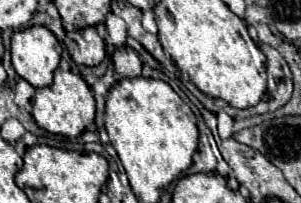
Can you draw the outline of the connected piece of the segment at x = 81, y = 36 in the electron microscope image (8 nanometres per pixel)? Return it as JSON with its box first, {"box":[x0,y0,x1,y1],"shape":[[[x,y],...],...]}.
{"box":[64,26,106,66],"shape":[[[92,26],[68,32],[64,38],[64,44],[76,64],[98,66],[106,56],[104,40],[98,36],[96,28]]]}

